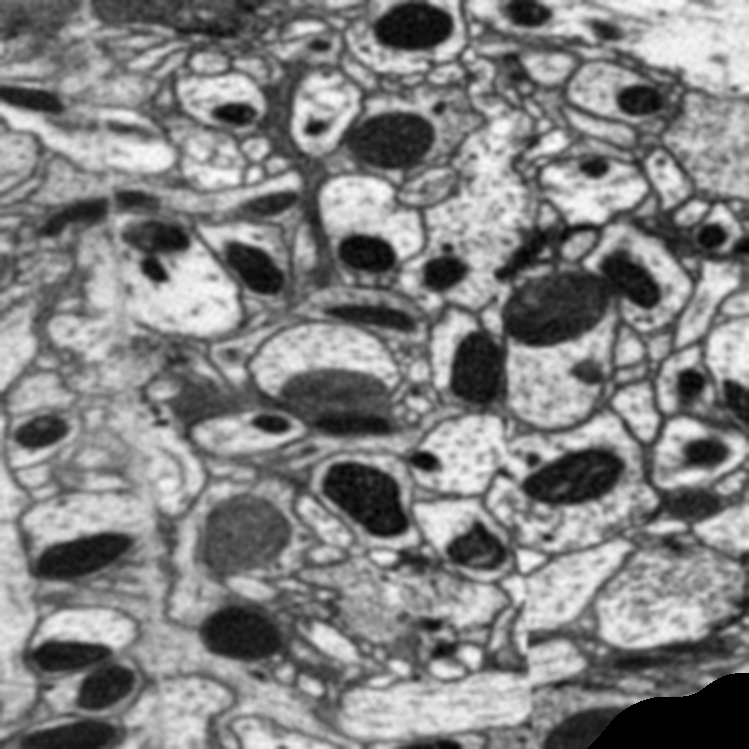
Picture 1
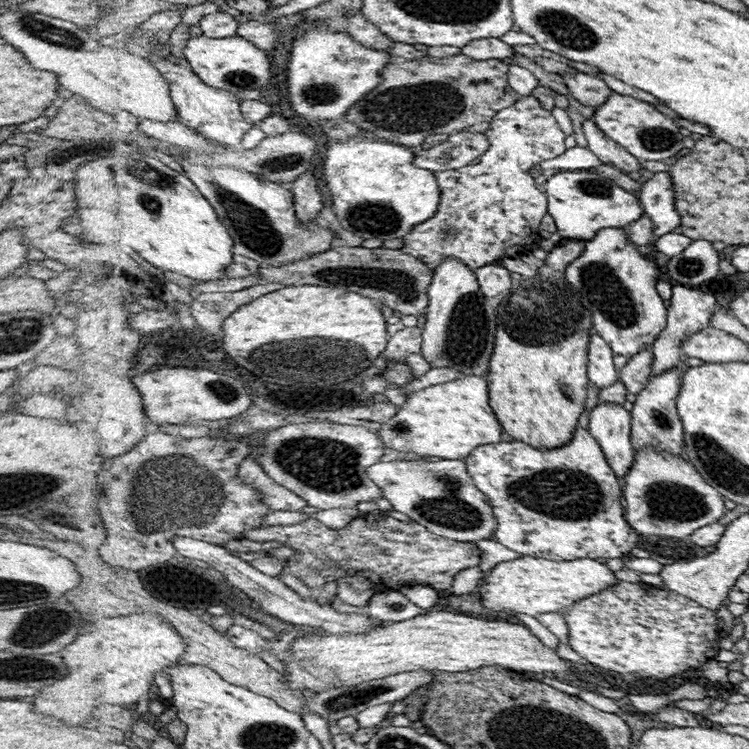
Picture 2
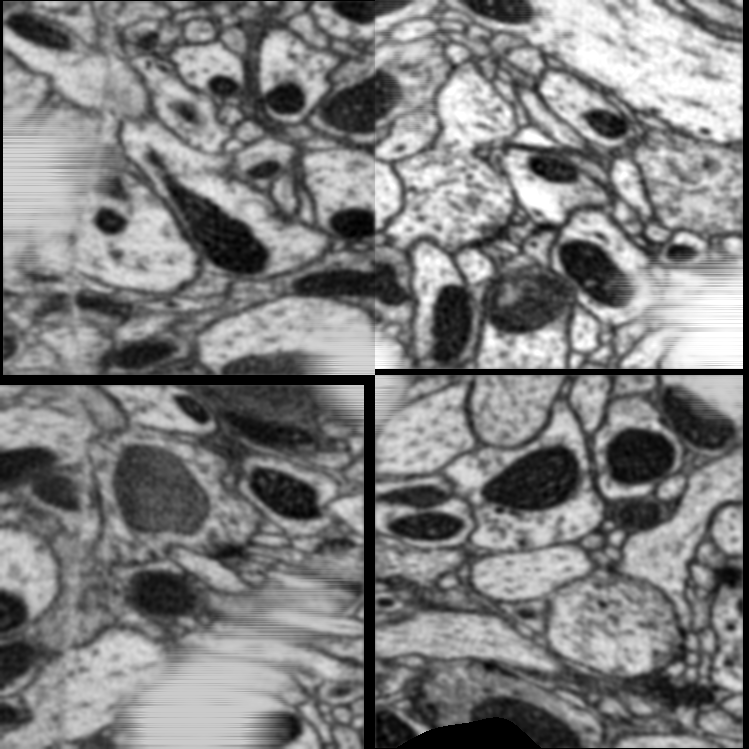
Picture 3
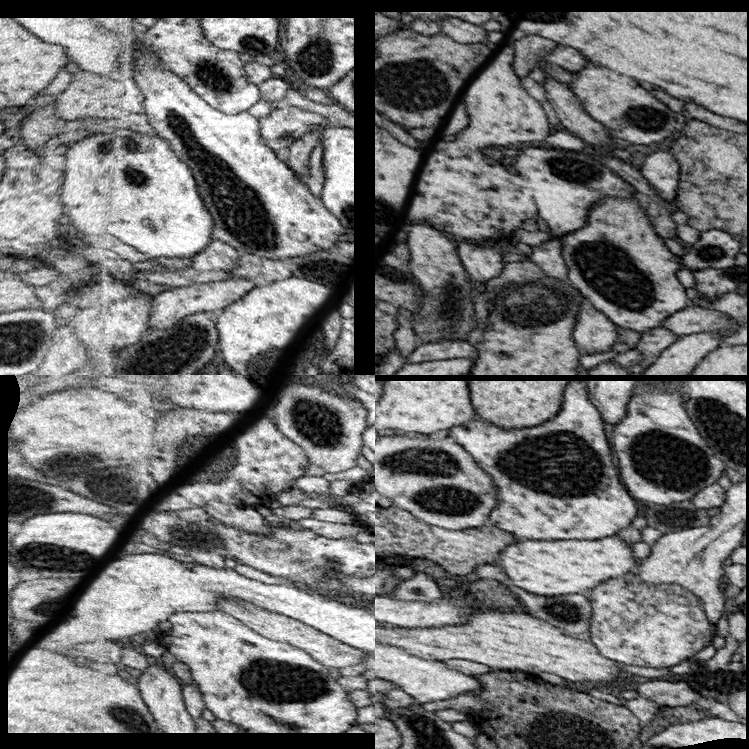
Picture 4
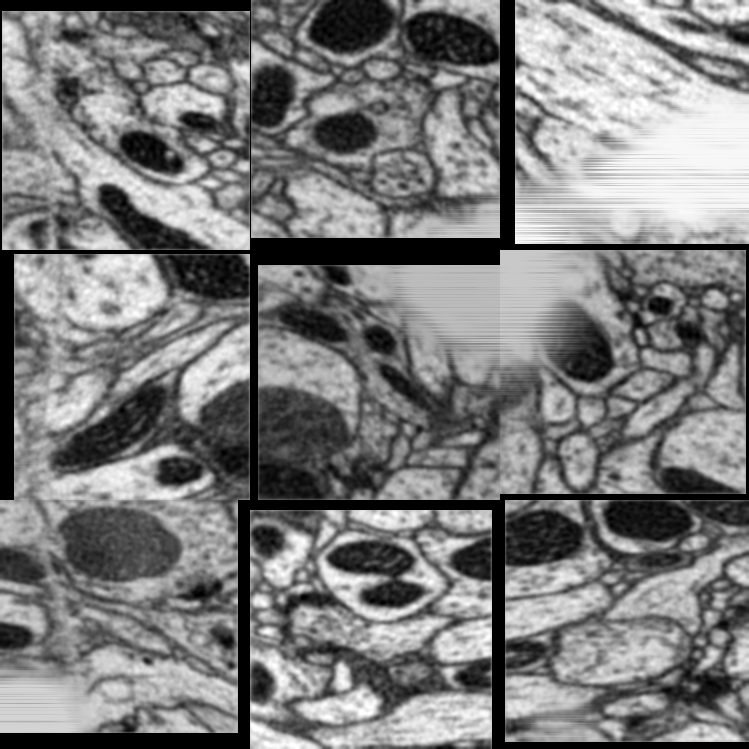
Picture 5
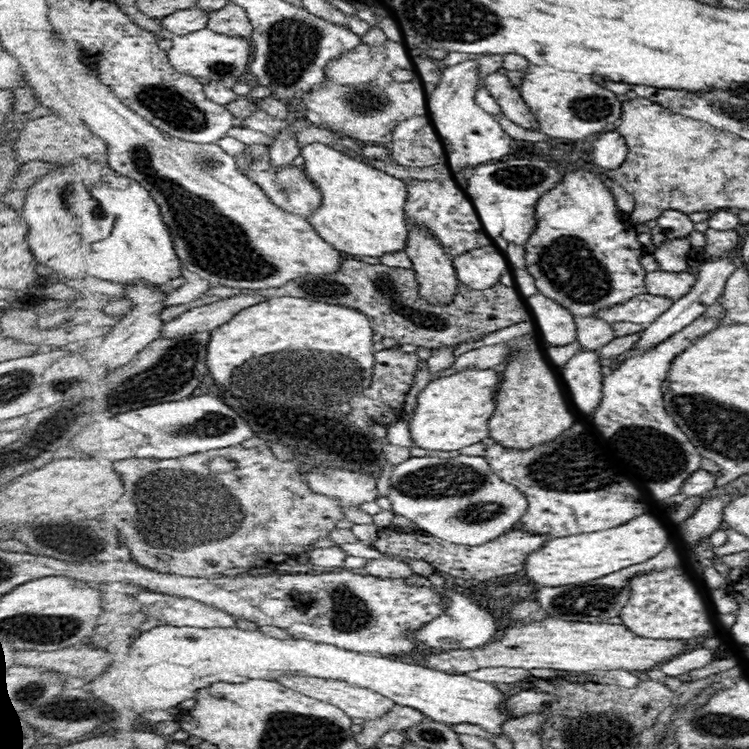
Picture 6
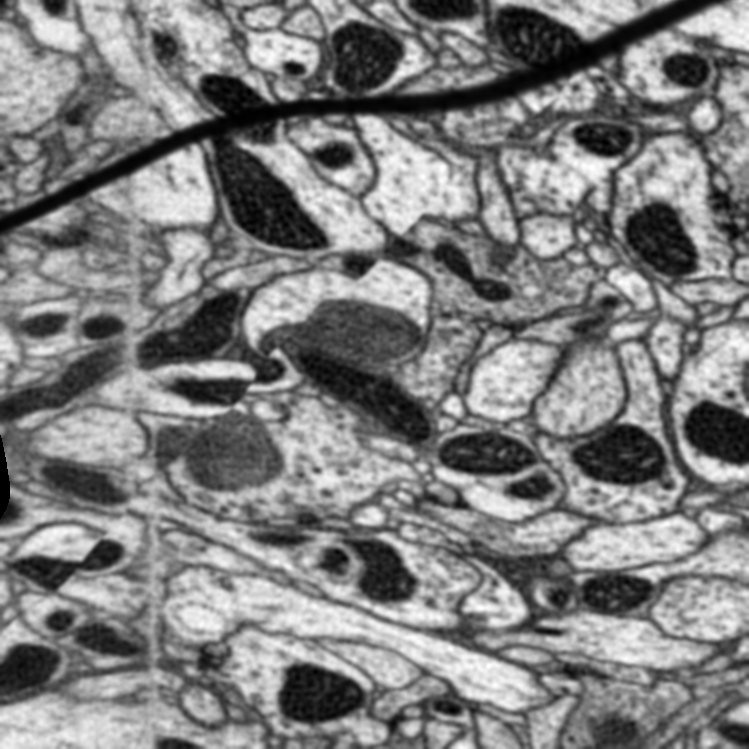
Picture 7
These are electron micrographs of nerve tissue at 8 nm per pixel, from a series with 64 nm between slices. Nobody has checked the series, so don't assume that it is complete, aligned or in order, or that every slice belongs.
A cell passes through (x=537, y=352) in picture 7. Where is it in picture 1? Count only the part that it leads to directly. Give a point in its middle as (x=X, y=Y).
(x=462, y=455)

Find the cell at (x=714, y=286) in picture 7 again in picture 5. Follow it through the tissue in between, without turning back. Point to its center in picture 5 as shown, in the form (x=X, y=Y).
(x=641, y=387)

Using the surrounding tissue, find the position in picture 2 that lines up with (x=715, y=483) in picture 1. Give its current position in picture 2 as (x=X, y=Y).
(x=689, y=533)

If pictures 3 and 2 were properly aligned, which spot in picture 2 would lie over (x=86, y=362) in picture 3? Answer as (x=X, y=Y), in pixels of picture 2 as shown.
(x=106, y=358)

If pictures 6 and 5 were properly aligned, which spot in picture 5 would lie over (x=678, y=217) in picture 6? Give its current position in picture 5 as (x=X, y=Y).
(x=673, y=289)

